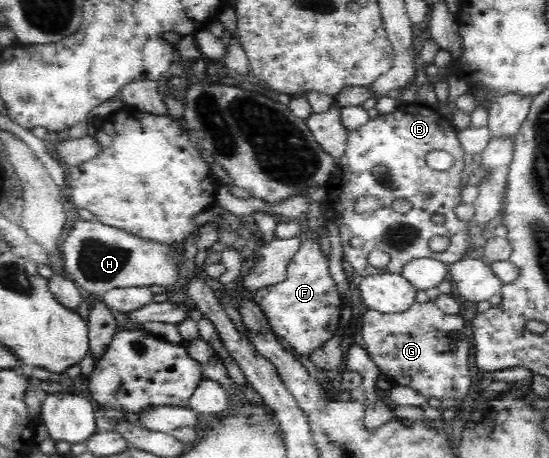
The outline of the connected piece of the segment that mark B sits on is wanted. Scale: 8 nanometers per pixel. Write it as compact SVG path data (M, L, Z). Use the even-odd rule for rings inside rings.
M399 101L396 110L391 113L379 114L374 119L369 119L363 126L355 128L348 132L347 146L345 154L338 160L335 173L327 184L324 185L324 197L330 207L333 208L334 215L341 215L341 224L338 226L340 232L340 241L344 250L344 258L351 264L354 271L362 277L379 275L385 273L400 273L404 266L417 258L433 258L444 263L454 263L463 259L463 256L473 248L471 246L471 234L469 234L469 224L461 224L461 220L456 216L456 207L462 204L461 190L465 184L461 184L463 180L464 151L458 139L458 131L452 126L451 121L445 119L435 108L423 106L417 102L405 103ZM445 151L451 154L455 160L455 164L448 170L433 170L427 165L425 156L429 152ZM378 165L385 165L389 172L386 176L375 176L372 169ZM358 196L375 196L383 203L383 208L375 210L375 212L366 212L357 214L355 212L355 200ZM403 198L409 200L415 208L411 208L409 212L403 216L405 220L399 222L399 212L395 212L392 206L393 200ZM443 215L445 223L441 225L433 224L433 216ZM353 236L360 236L364 239L364 245L361 248L352 247L349 240ZM433 236L447 236L450 244L443 252L434 252L429 247L429 240ZM373 250L387 252L390 261L381 270L369 266L367 256Z

